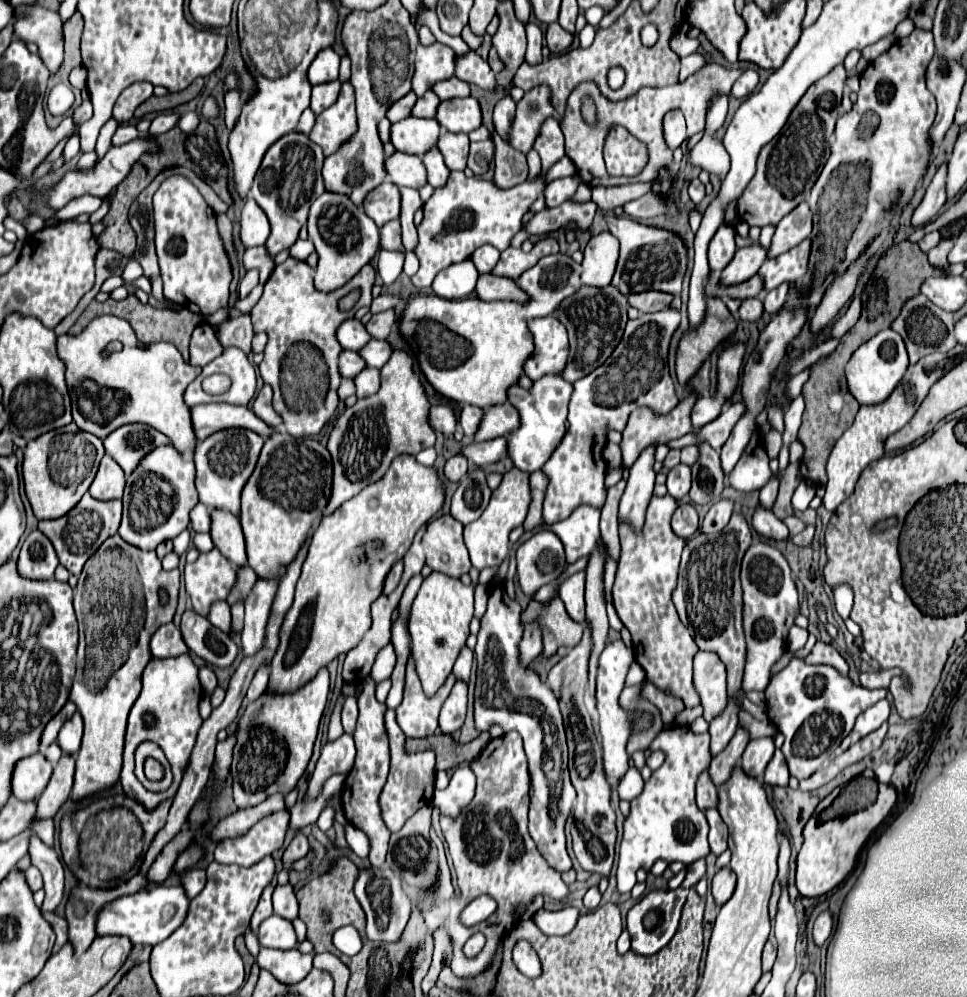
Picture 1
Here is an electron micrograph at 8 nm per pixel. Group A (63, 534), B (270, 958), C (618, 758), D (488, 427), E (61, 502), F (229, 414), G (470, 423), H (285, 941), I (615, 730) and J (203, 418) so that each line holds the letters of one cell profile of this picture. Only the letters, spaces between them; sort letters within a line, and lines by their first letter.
A
B
C I
D
E
F J
G
H

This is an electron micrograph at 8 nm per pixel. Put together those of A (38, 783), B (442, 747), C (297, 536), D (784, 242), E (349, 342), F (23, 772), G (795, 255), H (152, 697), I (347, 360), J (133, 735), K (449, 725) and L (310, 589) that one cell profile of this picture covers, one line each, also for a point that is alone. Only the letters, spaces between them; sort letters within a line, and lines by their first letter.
A F
B
C
D
E
G
H J
I
K
L

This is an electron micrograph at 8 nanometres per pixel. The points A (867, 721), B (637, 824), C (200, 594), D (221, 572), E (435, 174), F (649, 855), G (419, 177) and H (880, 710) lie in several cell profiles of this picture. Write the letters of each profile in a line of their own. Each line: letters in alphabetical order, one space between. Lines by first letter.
A H
B F
C D
E
G

